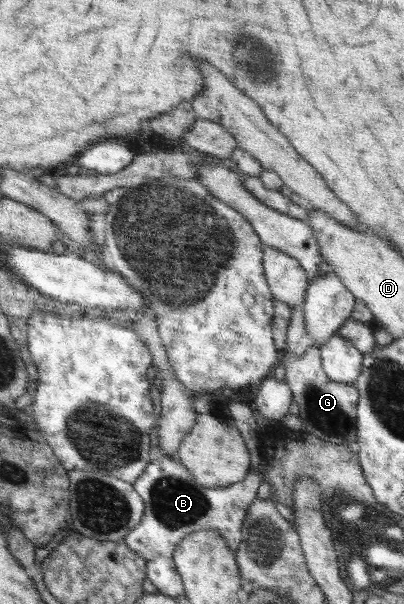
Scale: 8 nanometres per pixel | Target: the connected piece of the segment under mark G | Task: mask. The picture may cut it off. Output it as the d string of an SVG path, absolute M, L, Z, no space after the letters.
M314 344L300 357L284 354L285 381L299 406L298 416L304 430L322 442L347 446L356 442L356 408L358 390L352 383L340 383L328 379L322 369L320 350Z

